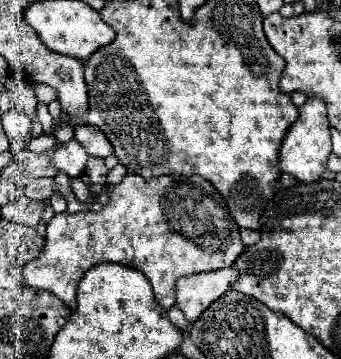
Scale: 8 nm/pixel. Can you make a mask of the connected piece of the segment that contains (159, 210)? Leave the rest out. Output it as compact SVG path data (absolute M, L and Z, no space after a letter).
M128 174L118 186L106 188L110 204L100 212L56 214L46 228L46 246L40 256L24 266L24 278L32 288L46 290L58 296L66 306L76 308L76 288L90 266L102 262L118 262L140 270L152 284L156 302L170 310L176 304L176 280L182 276L228 268L242 254L238 224L228 212L224 198L202 176L158 176L144 180L138 174Z

